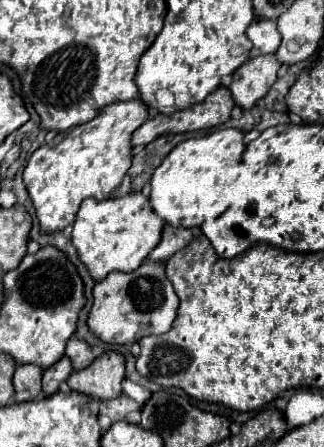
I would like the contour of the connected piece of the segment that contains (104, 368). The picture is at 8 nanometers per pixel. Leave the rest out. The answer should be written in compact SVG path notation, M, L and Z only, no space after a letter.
M109 350L103 356L95 358L95 362L89 368L73 372L67 384L71 386L71 390L83 392L91 398L111 400L121 394L123 378L125 378L125 356L115 350Z

